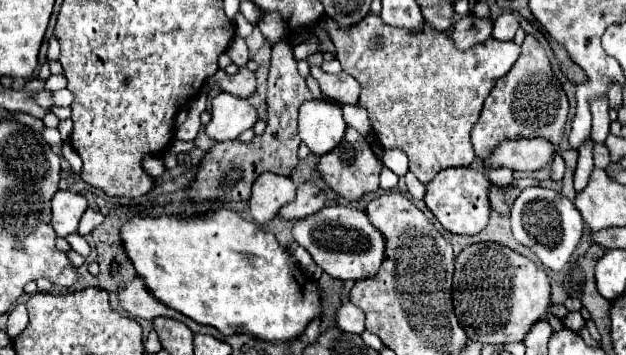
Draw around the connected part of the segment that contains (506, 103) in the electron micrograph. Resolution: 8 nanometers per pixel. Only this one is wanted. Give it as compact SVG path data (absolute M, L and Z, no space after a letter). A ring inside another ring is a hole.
M526 34L518 62L506 76L502 76L502 80L496 82L496 86L484 100L480 118L472 128L472 146L476 150L476 156L480 158L488 158L502 140L546 138L554 146L558 146L564 136L566 120L568 120L566 92L562 90L562 84L554 76L544 48L532 34Z

